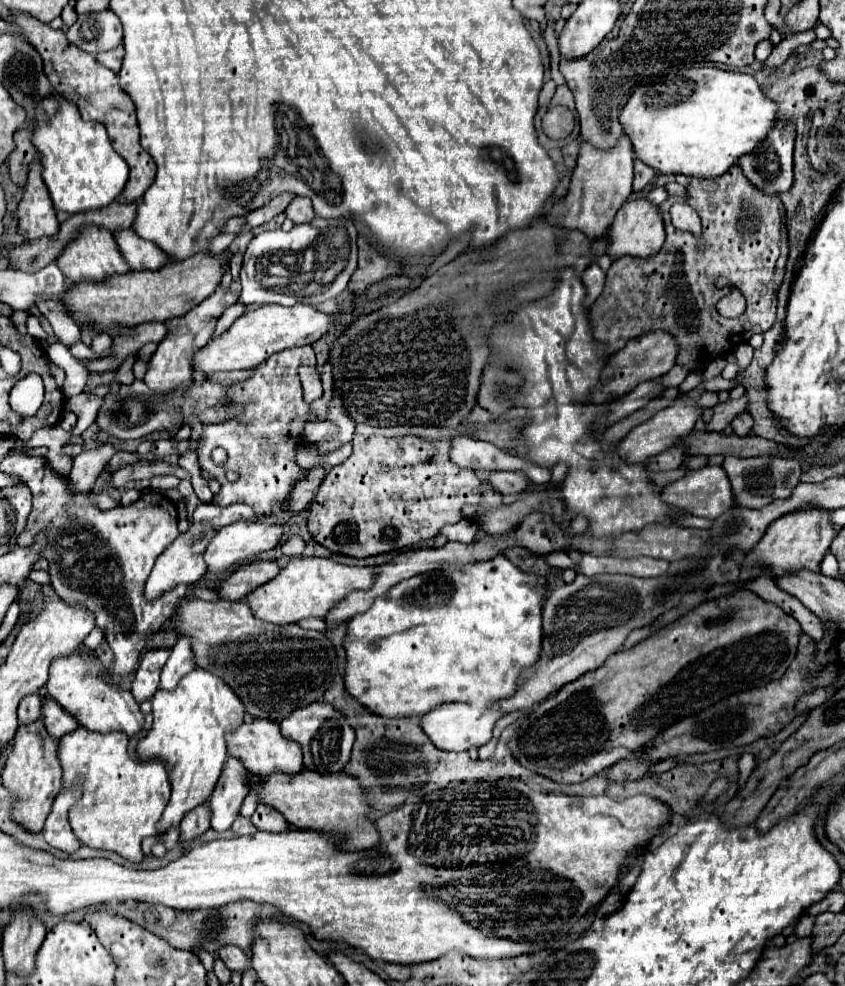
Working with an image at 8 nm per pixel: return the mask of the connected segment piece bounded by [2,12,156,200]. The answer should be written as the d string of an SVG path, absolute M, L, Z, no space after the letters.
M2 12L4 20L12 20L20 28L20 34L38 50L38 54L44 60L44 72L52 84L52 88L62 94L64 98L70 98L80 108L80 114L84 120L98 120L106 126L110 142L114 150L126 160L130 166L130 178L128 184L120 196L120 200L140 200L144 192L150 188L156 176L156 164L152 156L140 146L138 136L138 122L136 122L136 108L128 94L122 92L118 84L118 76L102 66L92 54L76 48L74 44L68 44L64 30L52 30L48 24L36 20L30 14L24 12Z

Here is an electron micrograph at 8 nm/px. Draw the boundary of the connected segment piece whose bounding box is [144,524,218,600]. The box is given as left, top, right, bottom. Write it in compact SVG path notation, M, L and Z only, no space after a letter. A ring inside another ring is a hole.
M192 524L188 528L188 532L180 534L156 560L154 570L146 582L144 594L148 600L154 600L158 596L164 594L164 590L172 590L176 584L194 584L204 576L204 558L202 552L204 548L208 548L212 536L216 536L216 528L212 528L210 524Z

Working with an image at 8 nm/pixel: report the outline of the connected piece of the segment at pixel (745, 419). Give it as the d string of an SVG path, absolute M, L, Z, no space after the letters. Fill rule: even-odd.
M742 412L740 416L736 416L736 418L732 420L732 430L734 430L736 436L746 436L746 434L750 432L752 424L754 424L752 416L748 416L748 412Z

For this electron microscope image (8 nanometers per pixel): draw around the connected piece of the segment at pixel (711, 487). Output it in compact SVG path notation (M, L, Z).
M704 466L700 470L686 472L680 480L668 484L662 490L662 498L670 506L678 506L680 510L686 510L686 512L690 512L694 516L702 516L702 518L708 518L708 520L718 518L720 512L724 512L724 510L734 506L734 498L732 498L732 488L730 488L728 476L726 476L724 468L720 468L720 466Z

